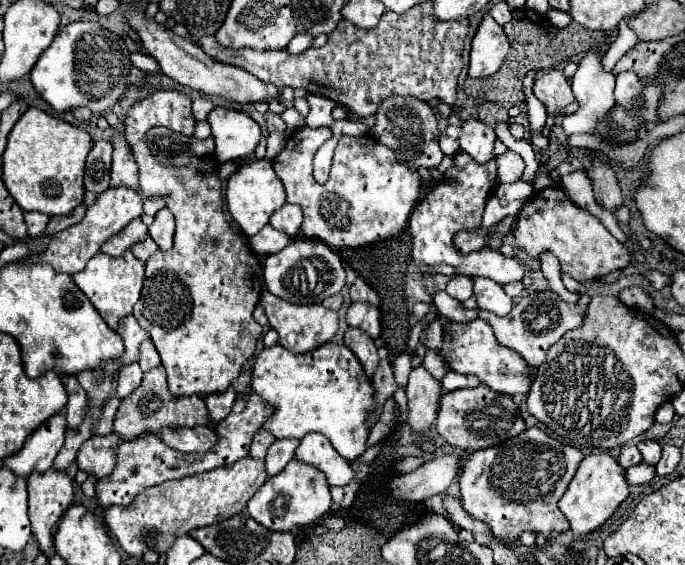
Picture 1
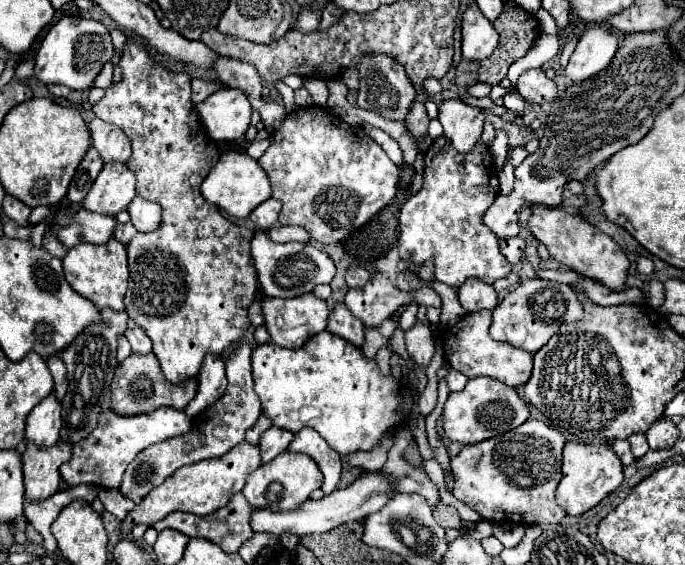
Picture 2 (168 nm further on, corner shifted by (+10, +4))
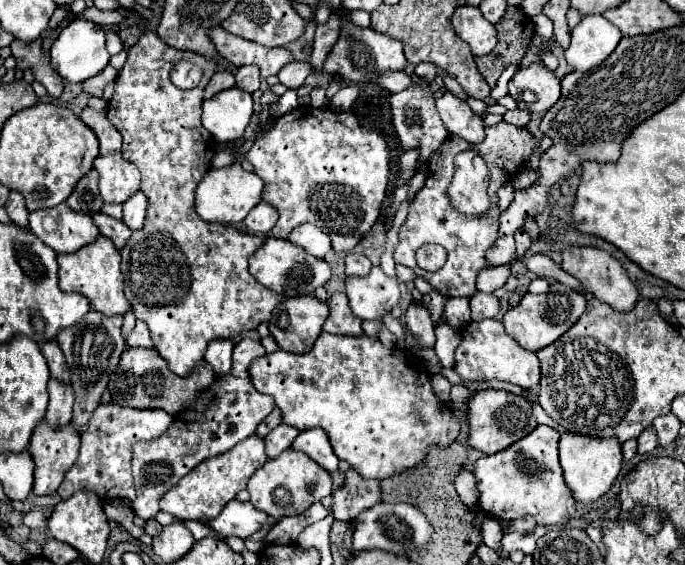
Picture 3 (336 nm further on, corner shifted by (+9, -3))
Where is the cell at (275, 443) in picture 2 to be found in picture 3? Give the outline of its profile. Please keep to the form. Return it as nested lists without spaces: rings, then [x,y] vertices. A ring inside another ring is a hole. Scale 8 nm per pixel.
[[[279,424],[269,436],[265,436],[265,450],[269,458],[277,458],[283,450],[291,448],[293,440],[297,438],[297,428],[287,426],[287,424]]]

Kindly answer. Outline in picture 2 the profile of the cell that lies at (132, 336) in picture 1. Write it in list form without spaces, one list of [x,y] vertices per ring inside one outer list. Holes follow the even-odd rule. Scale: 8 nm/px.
[[[102,309],[100,311],[102,321],[100,323],[90,323],[62,353],[62,361],[68,369],[68,393],[62,399],[62,431],[60,439],[78,443],[80,439],[88,437],[88,433],[94,431],[100,415],[100,405],[104,395],[110,391],[110,383],[114,377],[114,371],[118,367],[116,361],[116,345],[118,345],[118,335],[126,331],[126,321],[128,315],[126,311],[114,311],[114,309]]]

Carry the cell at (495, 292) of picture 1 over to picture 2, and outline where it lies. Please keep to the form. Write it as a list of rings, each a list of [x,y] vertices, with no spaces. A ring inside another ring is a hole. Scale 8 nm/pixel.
[[[472,279],[472,283],[464,283],[464,287],[460,287],[458,291],[458,297],[466,313],[474,313],[480,309],[494,309],[498,305],[498,295],[494,287],[486,283],[476,283],[476,279]]]

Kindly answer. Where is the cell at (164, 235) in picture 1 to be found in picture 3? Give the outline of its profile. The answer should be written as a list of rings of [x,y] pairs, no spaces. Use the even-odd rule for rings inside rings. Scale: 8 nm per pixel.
[[[135,192],[133,198],[129,198],[123,204],[123,222],[135,232],[141,230],[145,224],[145,214],[147,214],[147,198],[143,192]]]

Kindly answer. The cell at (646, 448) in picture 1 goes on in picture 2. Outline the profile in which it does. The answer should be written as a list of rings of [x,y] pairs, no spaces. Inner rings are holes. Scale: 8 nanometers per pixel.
[[[634,433],[634,435],[630,435],[630,437],[628,437],[628,441],[630,441],[630,445],[632,445],[632,453],[634,453],[634,457],[636,457],[636,459],[638,459],[638,457],[642,457],[642,455],[646,455],[646,453],[648,453],[648,449],[650,449],[644,433]]]

